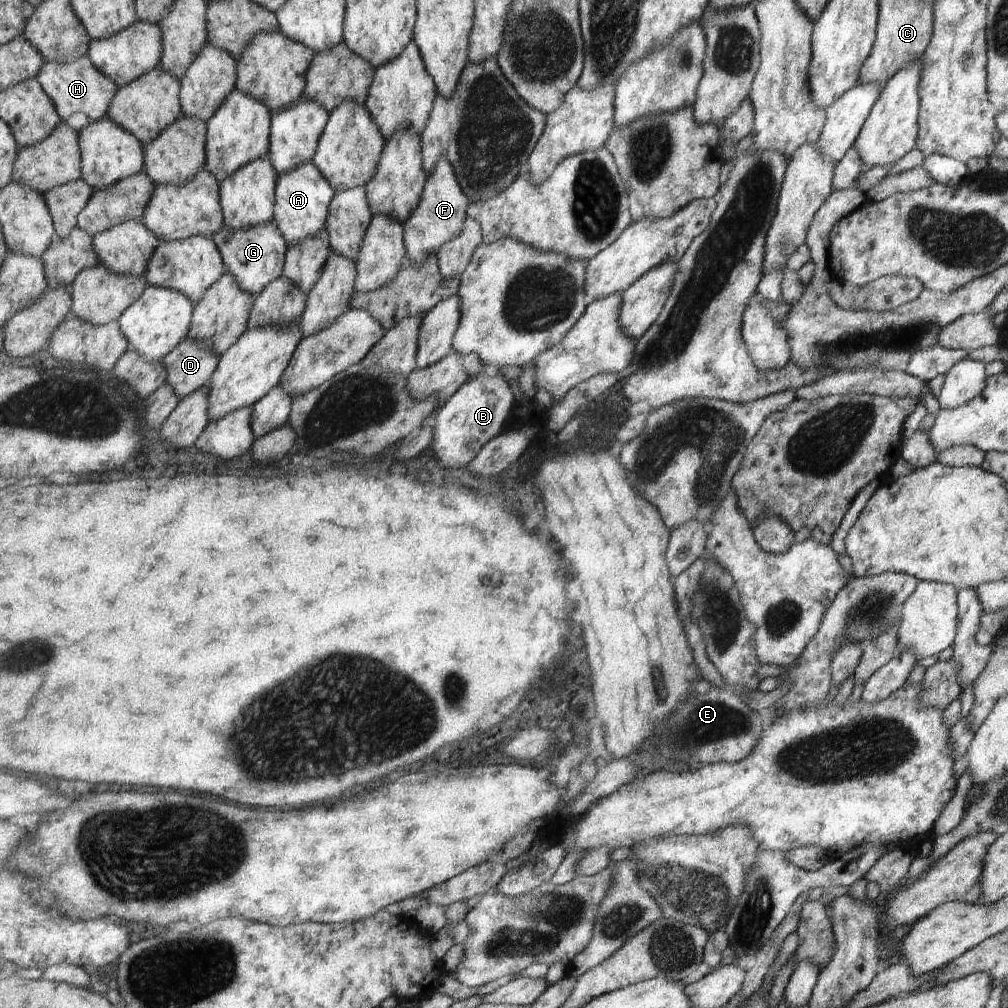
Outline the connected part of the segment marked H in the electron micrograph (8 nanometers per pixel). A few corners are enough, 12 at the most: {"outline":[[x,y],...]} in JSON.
{"outline":[[46,62],[37,79],[77,132],[119,87],[91,62]]}

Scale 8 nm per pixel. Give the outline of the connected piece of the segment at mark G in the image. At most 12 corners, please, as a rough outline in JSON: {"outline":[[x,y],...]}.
{"outline":[[276,222],[215,234],[227,270],[259,296],[286,268]]}

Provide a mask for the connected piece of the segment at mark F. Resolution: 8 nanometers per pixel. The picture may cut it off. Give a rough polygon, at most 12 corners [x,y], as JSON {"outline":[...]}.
{"outline":[[449,158],[427,179],[404,224],[423,264],[465,230],[470,200]]}

